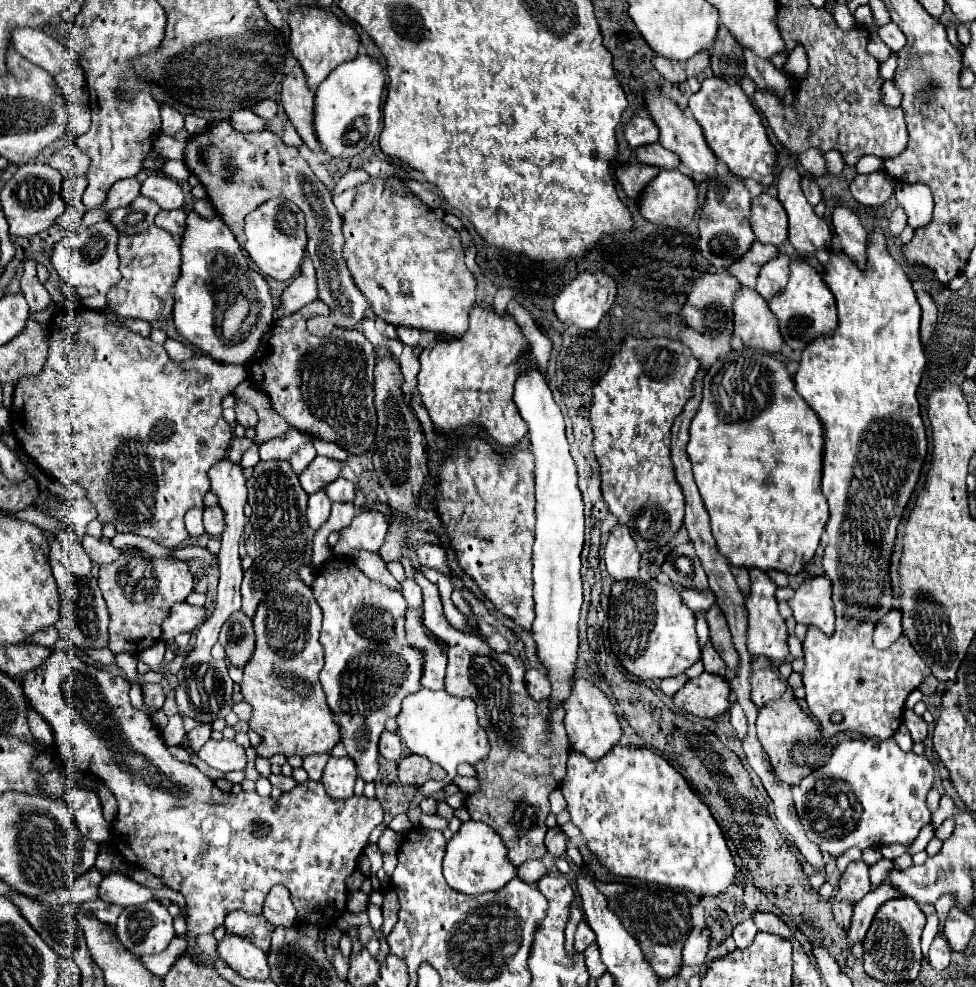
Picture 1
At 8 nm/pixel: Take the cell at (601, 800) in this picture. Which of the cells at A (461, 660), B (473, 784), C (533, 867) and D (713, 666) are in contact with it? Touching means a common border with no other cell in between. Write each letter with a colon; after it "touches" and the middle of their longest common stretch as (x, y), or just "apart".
A: touches (565, 768)
B: apart
C: apart
D: apart

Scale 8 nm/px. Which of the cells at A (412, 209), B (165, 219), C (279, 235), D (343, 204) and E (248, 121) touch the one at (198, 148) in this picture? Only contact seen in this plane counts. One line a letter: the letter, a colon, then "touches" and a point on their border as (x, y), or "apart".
A: touches (346, 262)
B: apart
C: touches (290, 201)
D: touches (334, 206)
E: touches (243, 131)

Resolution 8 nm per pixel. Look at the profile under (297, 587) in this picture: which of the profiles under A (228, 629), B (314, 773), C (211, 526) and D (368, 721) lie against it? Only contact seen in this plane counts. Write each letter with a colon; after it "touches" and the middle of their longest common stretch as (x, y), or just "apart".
A: touches (254, 642)
B: touches (316, 754)
C: apart
D: touches (323, 664)

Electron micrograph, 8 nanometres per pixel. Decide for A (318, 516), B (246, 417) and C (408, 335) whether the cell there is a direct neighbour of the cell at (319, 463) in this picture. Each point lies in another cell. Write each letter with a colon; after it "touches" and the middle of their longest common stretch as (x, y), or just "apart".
A: touches (316, 491)
B: apart
C: apart

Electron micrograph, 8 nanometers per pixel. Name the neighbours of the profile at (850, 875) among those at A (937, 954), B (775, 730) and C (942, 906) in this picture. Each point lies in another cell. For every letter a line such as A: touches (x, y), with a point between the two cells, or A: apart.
A: apart
B: apart
C: apart

